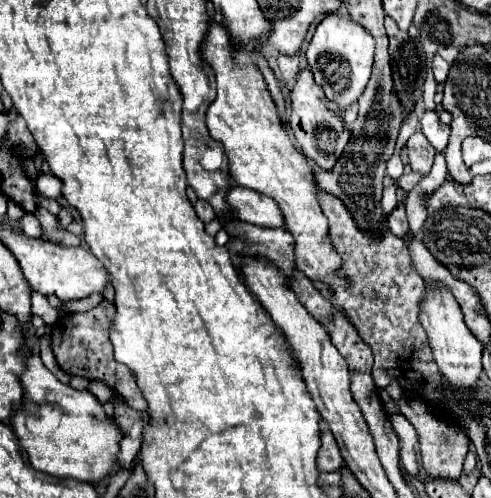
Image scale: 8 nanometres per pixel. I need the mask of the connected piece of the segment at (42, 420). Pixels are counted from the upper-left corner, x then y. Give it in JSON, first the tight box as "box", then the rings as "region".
{"box":[12,354,122,482],"region":[[[38,354],[28,358],[28,370],[20,376],[20,380],[24,386],[24,406],[12,416],[12,428],[20,446],[28,454],[30,466],[56,478],[74,478],[80,482],[98,482],[106,478],[118,464],[122,430],[114,418],[106,416],[98,398],[90,390],[74,390],[70,384],[62,384],[50,370],[46,370]]]}

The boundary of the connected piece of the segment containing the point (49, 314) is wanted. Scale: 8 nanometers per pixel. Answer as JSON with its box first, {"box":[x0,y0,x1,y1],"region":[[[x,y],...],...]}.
{"box":[32,292,56,324],"region":[[[32,292],[32,314],[36,314],[36,316],[40,316],[46,324],[56,324],[56,310],[48,304],[48,300],[42,296],[42,294],[38,294],[38,292]]]}

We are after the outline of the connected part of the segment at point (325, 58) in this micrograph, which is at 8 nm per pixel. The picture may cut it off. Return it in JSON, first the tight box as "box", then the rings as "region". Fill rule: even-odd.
{"box":[306,14,374,110],"region":[[[330,14],[318,24],[308,44],[306,58],[316,84],[320,84],[328,100],[332,100],[340,110],[344,110],[356,104],[366,88],[374,58],[374,38],[360,24]]]}

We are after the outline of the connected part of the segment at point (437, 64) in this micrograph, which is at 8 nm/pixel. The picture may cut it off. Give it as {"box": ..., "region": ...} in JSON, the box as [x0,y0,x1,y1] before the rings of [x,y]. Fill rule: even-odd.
{"box":[432,54,450,82],"region":[[[436,54],[436,56],[434,56],[434,62],[432,62],[432,70],[434,70],[434,78],[436,78],[438,82],[444,82],[444,80],[446,80],[448,68],[450,68],[450,64]]]}

